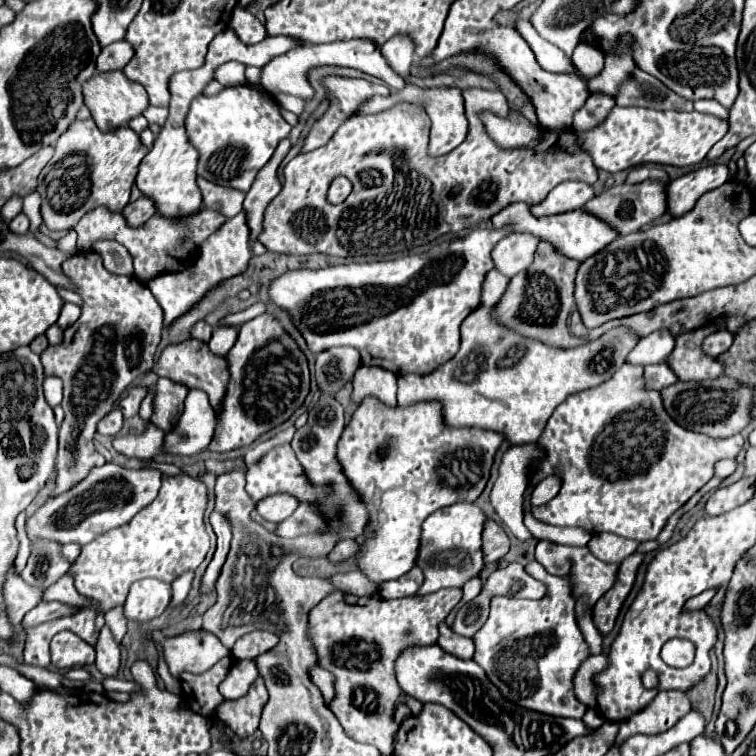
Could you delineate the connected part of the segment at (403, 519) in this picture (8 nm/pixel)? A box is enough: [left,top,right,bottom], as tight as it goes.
[337,397,505,585]

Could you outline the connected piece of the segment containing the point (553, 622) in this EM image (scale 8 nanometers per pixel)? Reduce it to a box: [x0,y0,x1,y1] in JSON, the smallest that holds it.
[473,560,591,719]

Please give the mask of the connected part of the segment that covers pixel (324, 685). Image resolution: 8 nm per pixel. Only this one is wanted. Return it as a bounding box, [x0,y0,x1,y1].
[309,663,335,707]

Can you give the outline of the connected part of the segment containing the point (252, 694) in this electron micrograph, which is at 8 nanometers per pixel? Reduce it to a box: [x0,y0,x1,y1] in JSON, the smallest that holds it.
[215,677,269,739]

